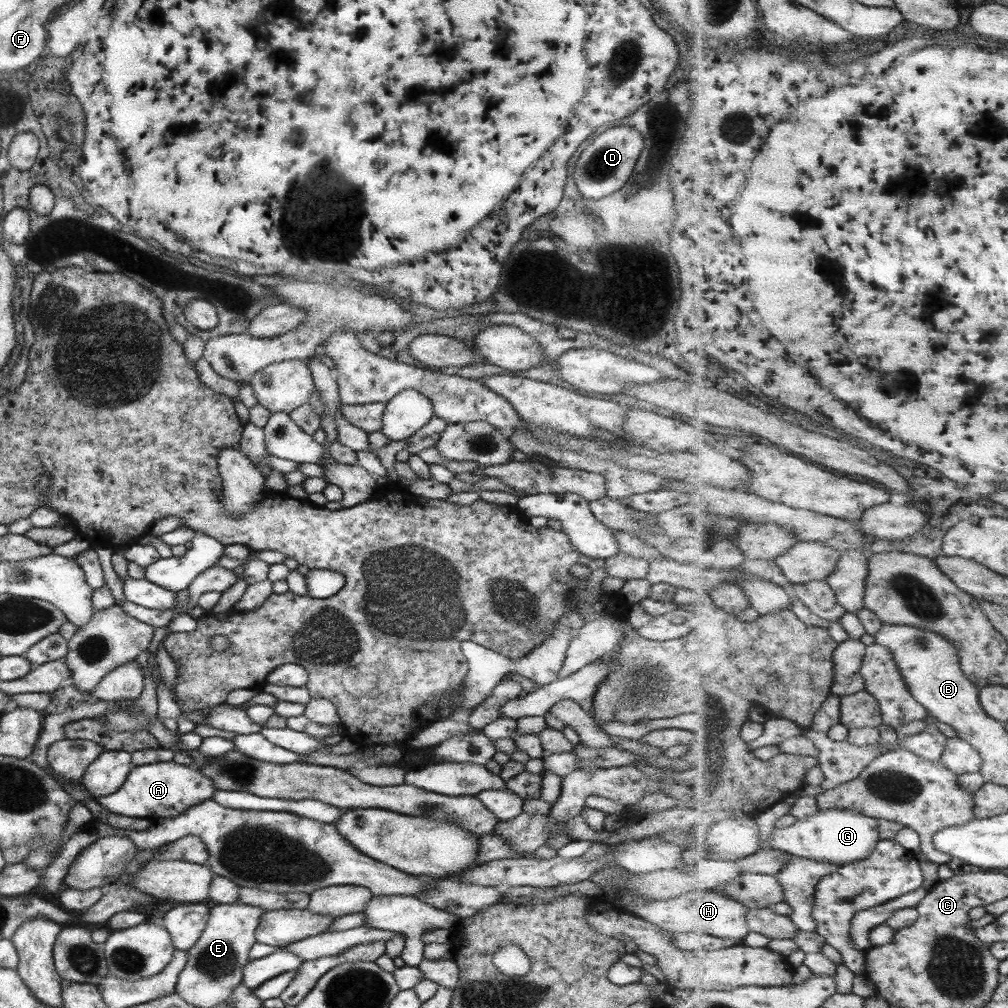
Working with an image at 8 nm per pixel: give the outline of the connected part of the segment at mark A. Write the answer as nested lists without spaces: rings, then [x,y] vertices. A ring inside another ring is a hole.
[[[172,761],[153,762],[133,767],[121,788],[111,795],[97,797],[95,800],[111,815],[152,820],[174,818],[187,808],[210,800],[215,790],[213,782],[192,766],[183,766]]]

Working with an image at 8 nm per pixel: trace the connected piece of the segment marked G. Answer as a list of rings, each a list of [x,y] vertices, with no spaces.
[[[834,808],[831,811],[819,810],[819,813],[799,819],[795,825],[783,829],[775,826],[769,840],[775,849],[841,866],[869,858],[881,841],[881,832],[879,832],[879,820],[849,809]]]

